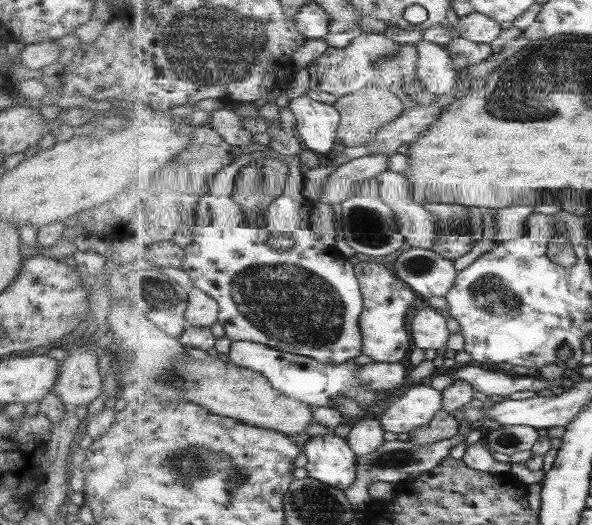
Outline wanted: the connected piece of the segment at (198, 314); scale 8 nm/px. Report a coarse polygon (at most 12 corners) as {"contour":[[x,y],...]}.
{"contour":[[196,286],[189,289],[188,325],[218,322],[217,300]]}

